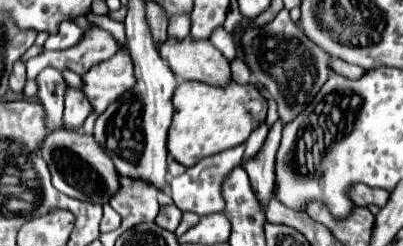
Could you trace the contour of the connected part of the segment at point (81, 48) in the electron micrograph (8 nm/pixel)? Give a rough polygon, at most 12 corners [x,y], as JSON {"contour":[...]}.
{"contour":[[91,25],[77,45],[43,51],[25,63],[27,79],[41,67],[85,75],[119,51],[109,31]]}

